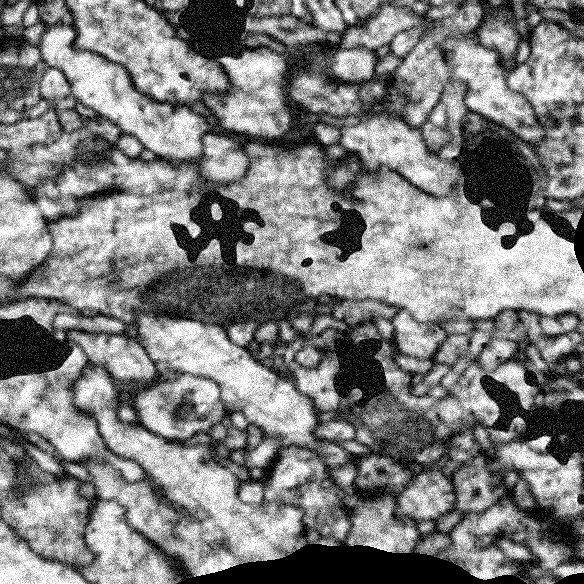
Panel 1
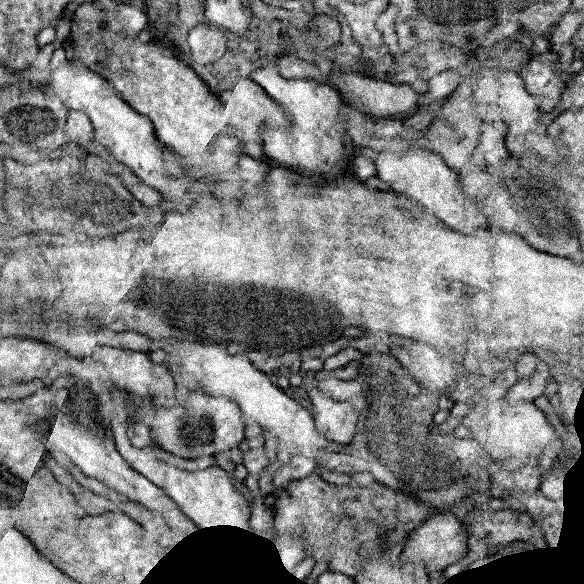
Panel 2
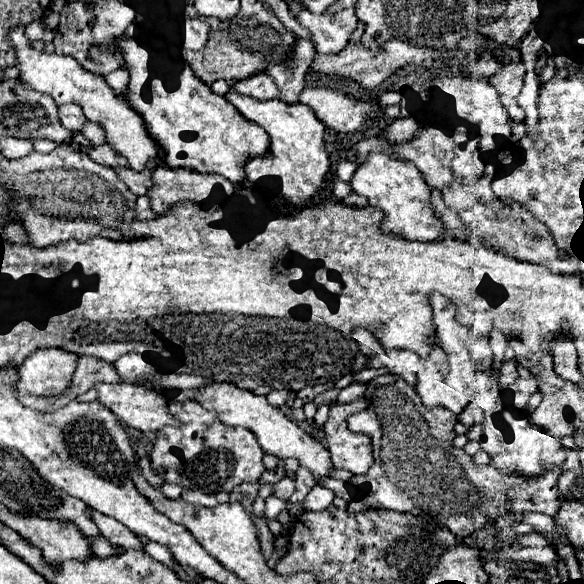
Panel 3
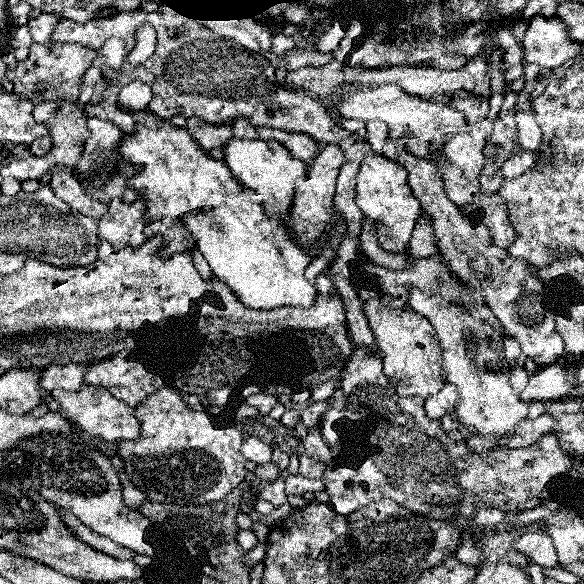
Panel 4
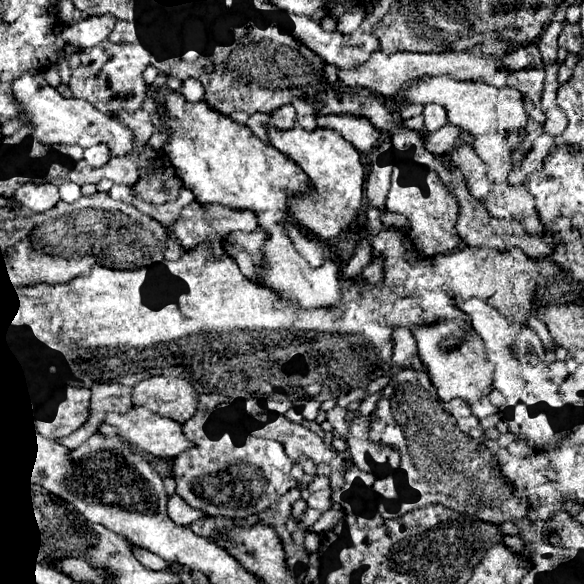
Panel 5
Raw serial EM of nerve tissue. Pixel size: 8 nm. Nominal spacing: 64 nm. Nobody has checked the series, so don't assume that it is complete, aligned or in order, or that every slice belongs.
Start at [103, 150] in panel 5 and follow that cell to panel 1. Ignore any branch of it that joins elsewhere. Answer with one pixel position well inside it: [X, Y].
[55, 88]

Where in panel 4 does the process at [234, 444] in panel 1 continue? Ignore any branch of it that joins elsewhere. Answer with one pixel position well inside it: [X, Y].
[276, 493]

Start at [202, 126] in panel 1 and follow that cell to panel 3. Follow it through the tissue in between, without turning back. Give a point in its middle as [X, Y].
[65, 80]

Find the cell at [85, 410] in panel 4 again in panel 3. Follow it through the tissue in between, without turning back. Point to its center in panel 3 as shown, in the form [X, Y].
[144, 409]

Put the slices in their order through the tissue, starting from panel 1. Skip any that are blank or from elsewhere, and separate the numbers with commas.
1, 2, 3, 5, 4

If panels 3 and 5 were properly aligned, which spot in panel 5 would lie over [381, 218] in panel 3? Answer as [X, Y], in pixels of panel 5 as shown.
[417, 232]

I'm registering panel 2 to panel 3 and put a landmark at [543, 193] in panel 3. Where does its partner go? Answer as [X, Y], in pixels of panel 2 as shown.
[566, 184]

